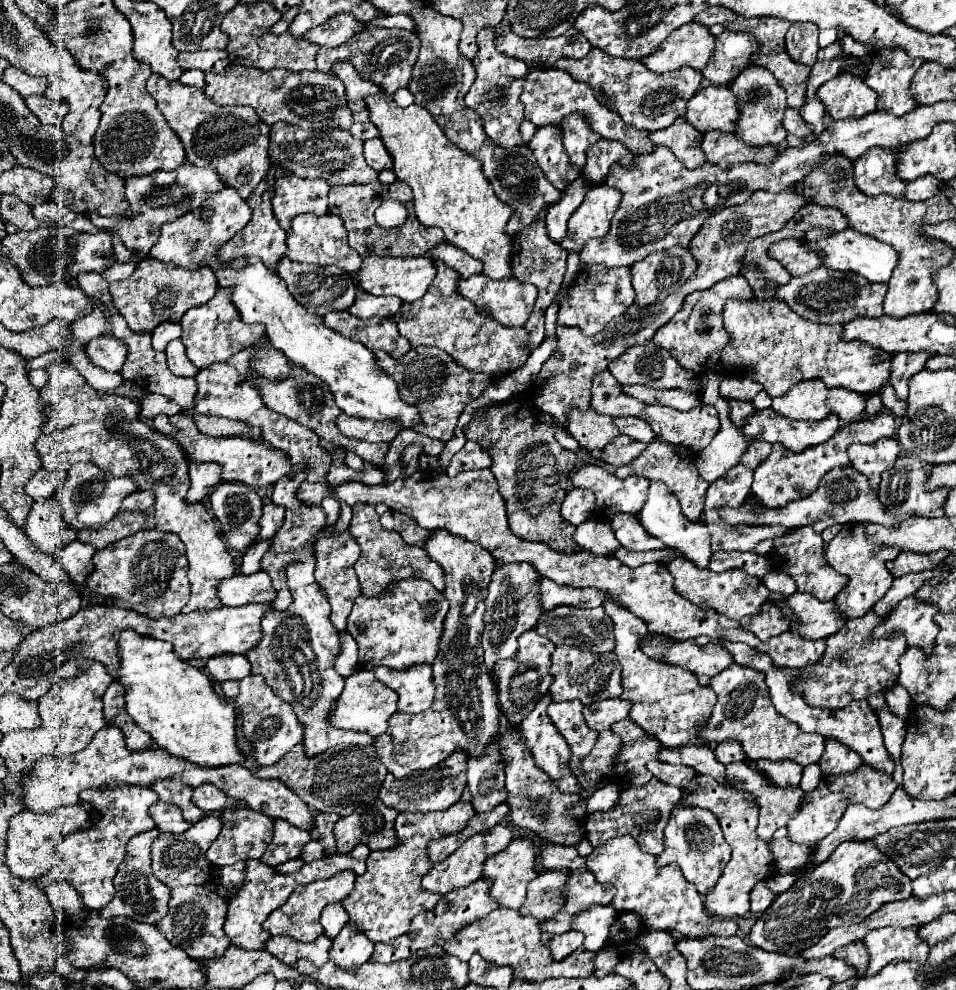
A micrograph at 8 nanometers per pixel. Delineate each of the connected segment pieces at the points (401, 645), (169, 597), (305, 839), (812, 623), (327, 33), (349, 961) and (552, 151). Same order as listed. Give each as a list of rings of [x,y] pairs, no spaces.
[[[422,578],[400,580],[392,592],[366,598],[358,596],[348,616],[346,630],[358,642],[360,664],[366,668],[388,666],[396,670],[412,664],[432,664],[438,654],[438,640],[442,636],[442,622],[448,612],[448,600],[442,592],[432,588]]]
[[[140,530],[134,536],[126,536],[116,544],[96,550],[92,562],[94,572],[84,582],[84,596],[96,592],[100,596],[114,598],[114,606],[136,610],[150,618],[176,616],[188,602],[188,562],[184,556],[184,542],[176,534]]]
[[[274,818],[274,836],[260,860],[266,866],[276,868],[276,866],[284,864],[286,860],[300,858],[300,854],[308,842],[310,842],[310,834],[306,830],[300,830],[280,818]]]
[[[792,594],[786,598],[788,608],[792,608],[792,624],[790,632],[804,636],[806,640],[826,638],[832,632],[838,632],[846,620],[840,618],[836,604],[820,602],[810,594]]]
[[[338,14],[324,22],[318,28],[312,28],[306,32],[306,40],[314,42],[318,46],[340,46],[348,42],[352,36],[356,36],[364,28],[362,22],[358,22],[350,14]]]
[[[346,924],[342,932],[334,938],[328,958],[340,964],[340,968],[360,968],[360,964],[368,962],[372,950],[374,944],[360,930]]]
[[[544,126],[538,128],[532,140],[528,142],[528,148],[532,150],[544,176],[558,190],[564,190],[570,182],[574,182],[580,176],[580,172],[568,160],[568,154],[562,146],[562,138],[564,136],[558,126]]]

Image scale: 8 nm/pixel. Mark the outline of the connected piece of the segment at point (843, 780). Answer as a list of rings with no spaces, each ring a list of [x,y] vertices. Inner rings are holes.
[[[866,764],[860,770],[856,770],[854,774],[822,778],[818,788],[804,794],[804,804],[800,804],[796,818],[792,818],[790,824],[786,826],[788,828],[788,838],[796,840],[796,844],[812,846],[812,844],[820,842],[824,836],[828,836],[836,828],[838,820],[842,818],[844,810],[850,804],[864,804],[864,806],[868,806],[872,810],[878,810],[890,800],[896,786],[898,784],[894,782],[894,778],[890,774],[868,768]]]

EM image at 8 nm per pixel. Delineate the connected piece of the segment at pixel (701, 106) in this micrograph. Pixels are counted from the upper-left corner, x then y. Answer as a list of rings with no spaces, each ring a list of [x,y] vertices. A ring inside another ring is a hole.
[[[710,84],[688,102],[684,118],[700,132],[734,132],[738,120],[736,96],[730,92],[728,86]]]

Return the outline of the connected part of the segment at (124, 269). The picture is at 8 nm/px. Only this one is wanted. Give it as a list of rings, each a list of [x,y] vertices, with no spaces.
[[[116,262],[112,268],[108,268],[102,276],[104,276],[104,280],[108,280],[108,282],[116,282],[116,280],[124,280],[124,278],[128,278],[132,272],[134,272],[134,268],[136,268],[136,264],[120,264],[120,262]]]

